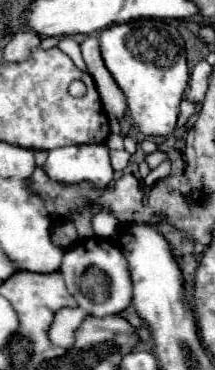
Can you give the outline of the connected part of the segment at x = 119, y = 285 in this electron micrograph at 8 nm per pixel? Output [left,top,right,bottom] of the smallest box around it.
[59,238,131,316]

